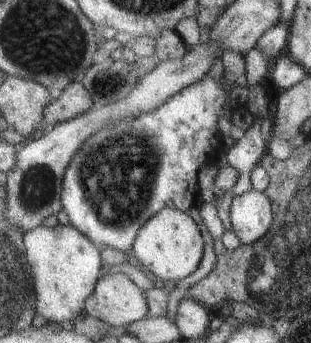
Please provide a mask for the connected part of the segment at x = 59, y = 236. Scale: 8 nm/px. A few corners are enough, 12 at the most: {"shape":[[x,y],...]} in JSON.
{"shape":[[71,223],[24,236],[37,314],[85,313],[104,260]]}

